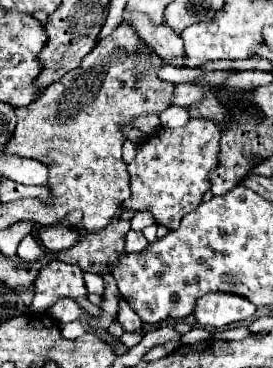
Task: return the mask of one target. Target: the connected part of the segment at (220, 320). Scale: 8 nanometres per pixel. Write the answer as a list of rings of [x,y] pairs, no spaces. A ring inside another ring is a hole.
[[[209,293],[197,301],[195,317],[201,325],[225,327],[229,323],[249,319],[255,311],[257,307],[243,297],[231,293]]]

